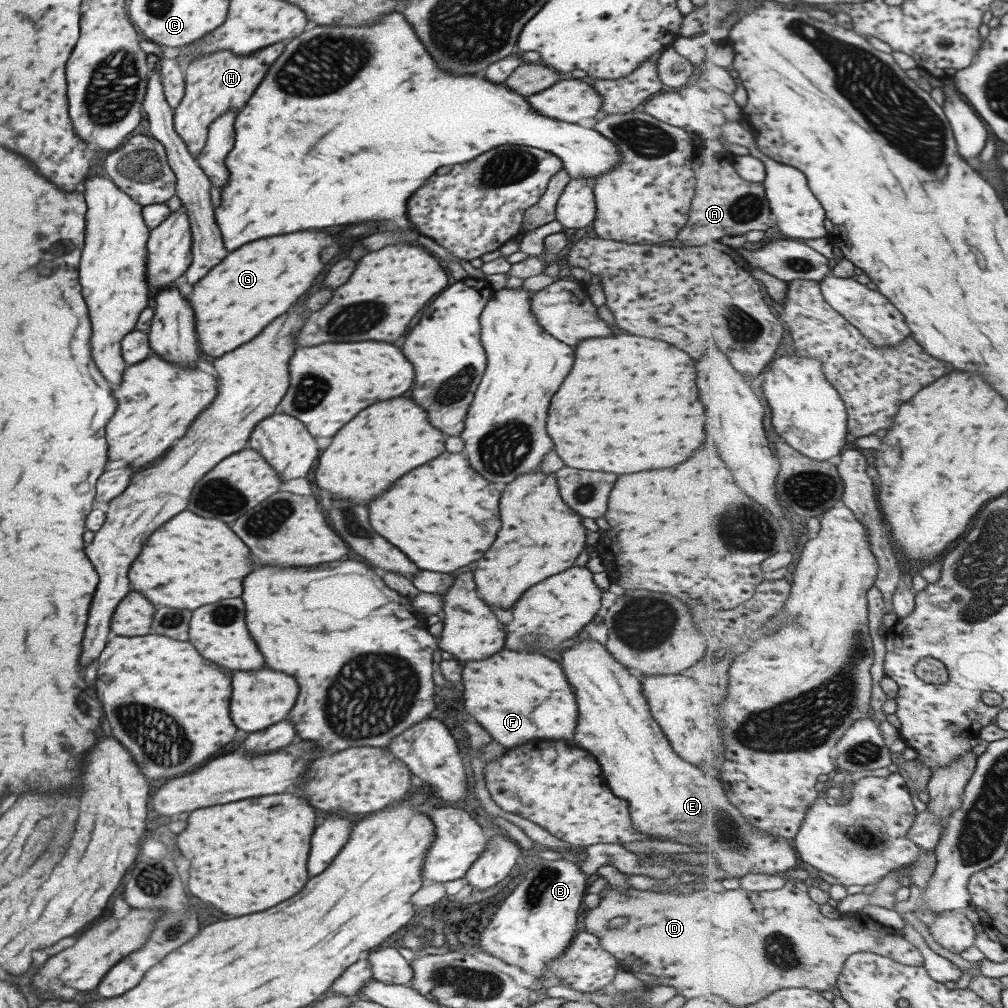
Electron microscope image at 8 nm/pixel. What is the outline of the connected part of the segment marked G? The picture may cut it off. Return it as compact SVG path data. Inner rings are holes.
M293 232L293 234L285 234L285 236L273 236L269 240L255 240L253 244L243 244L241 248L229 252L201 280L197 280L191 288L191 292L185 296L193 310L199 350L205 352L205 356L217 359L225 352L231 352L239 344L257 336L263 326L267 326L275 316L283 314L311 286L313 278L321 272L321 264L325 266L333 258L337 248L339 248L337 240L329 234Z

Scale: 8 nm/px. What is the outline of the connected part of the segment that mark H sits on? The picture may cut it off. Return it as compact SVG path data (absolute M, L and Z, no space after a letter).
M286 40L269 44L247 56L235 56L229 50L217 50L213 54L197 56L183 69L184 94L172 112L172 125L185 143L187 152L195 159L201 152L207 136L207 126L227 110L239 111L249 100L255 87L273 61L288 43Z

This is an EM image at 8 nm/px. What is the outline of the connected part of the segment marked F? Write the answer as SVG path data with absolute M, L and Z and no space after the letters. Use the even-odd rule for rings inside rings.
M502 647L499 652L495 652L495 656L489 656L487 660L465 662L461 665L464 712L494 741L511 749L529 740L549 739L567 742L569 738L573 739L577 726L577 702L563 670L559 668L557 658L553 662L541 654L509 652L507 648Z

